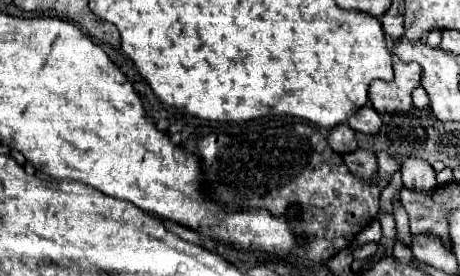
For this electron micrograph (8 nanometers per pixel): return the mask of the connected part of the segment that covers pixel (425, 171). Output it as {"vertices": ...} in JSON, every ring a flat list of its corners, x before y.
{"vertices":[[406,158,402,162,402,182,414,190,434,190,436,188,436,172,422,158]]}

